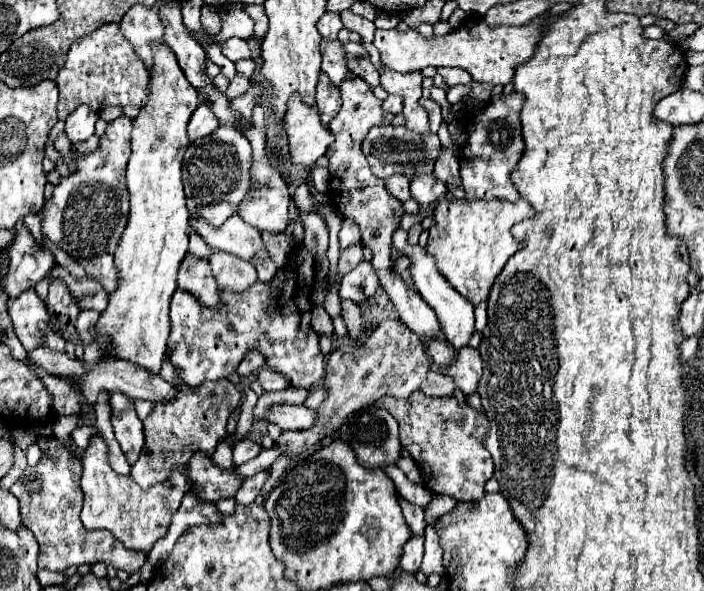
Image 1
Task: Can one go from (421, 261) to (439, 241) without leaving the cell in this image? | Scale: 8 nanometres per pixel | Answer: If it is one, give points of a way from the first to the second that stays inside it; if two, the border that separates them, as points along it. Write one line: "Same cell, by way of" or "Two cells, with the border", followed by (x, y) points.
Two cells, with the border (426, 248), (427, 252), (435, 259), (437, 270), (445, 276), (447, 282), (459, 294), (462, 294), (469, 302), (475, 305)

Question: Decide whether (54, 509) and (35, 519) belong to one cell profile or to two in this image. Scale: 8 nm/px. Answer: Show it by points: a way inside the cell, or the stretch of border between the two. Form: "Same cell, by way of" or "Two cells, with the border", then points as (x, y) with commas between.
Same cell, by way of (51, 522)

